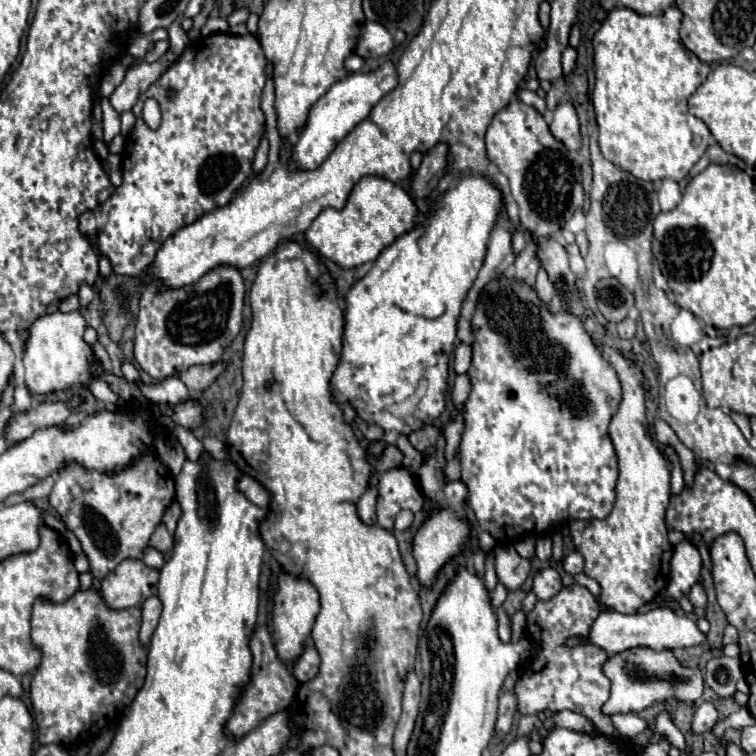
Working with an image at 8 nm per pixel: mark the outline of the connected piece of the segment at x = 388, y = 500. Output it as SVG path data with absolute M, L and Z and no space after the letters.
M394 468L388 470L380 476L378 484L378 504L376 504L376 514L378 514L378 526L392 530L394 526L394 516L408 508L412 512L422 510L424 506L424 496L416 486L416 480L410 472L404 468Z

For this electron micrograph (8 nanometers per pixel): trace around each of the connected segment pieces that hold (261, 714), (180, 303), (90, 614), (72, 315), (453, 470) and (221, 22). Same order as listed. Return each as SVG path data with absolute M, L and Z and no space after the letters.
M258 626L254 630L254 636L250 640L250 648L252 648L252 656L254 656L254 662L252 662L252 682L244 690L240 702L234 708L232 718L226 724L226 734L230 734L236 740L246 736L256 726L260 726L268 716L286 710L286 706L290 704L290 700L294 698L296 688L298 688L298 682L294 680L290 668L278 658L278 652L274 650L272 638L270 638L266 628Z
M216 266L206 272L198 282L184 288L166 288L160 280L144 286L140 296L140 312L136 318L136 336L134 336L134 356L144 372L154 380L174 376L196 364L218 362L224 348L238 336L242 328L242 306L244 306L244 280L238 268L234 266Z
M96 588L76 590L64 602L52 602L40 596L32 608L32 642L40 650L42 662L30 682L30 702L34 708L34 720L38 726L40 744L58 744L62 748L74 748L94 740L104 728L114 724L118 716L132 704L134 696L144 684L148 648L140 644L138 632L142 624L140 608L114 610L106 606L102 594Z
M52 312L40 316L32 328L30 336L26 340L26 350L24 350L24 368L26 368L26 386L32 394L46 396L52 392L62 392L70 386L82 384L92 390L94 398L102 404L116 404L118 394L110 388L108 382L100 380L100 376L92 376L92 360L94 360L94 350L90 344L82 340L86 328L86 320L82 318L80 312Z
M458 454L454 456L454 460L450 460L446 464L444 476L446 476L446 480L460 480L460 458L458 458Z
M209 17L206 26L204 26L204 32L206 32L206 35L202 36L210 36L210 34L216 33L227 33L228 30L229 25L224 18Z

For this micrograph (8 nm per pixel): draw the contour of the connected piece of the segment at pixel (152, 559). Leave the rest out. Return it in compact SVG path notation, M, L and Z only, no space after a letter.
M146 548L142 560L144 560L148 566L152 566L152 568L162 568L162 566L164 566L164 556L162 556L158 550L154 550L154 548Z

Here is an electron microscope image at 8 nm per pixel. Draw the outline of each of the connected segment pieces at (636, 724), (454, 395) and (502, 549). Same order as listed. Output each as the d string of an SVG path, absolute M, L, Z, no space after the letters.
M632 712L630 714L614 714L612 724L624 738L634 738L646 730L646 720Z
M467 374L458 375L451 391L451 400L455 406L464 404L471 391L471 384Z
M500 544L494 548L494 556L496 556L494 568L498 574L498 582L502 582L508 592L518 590L526 580L532 562L520 558L512 546L500 546Z

